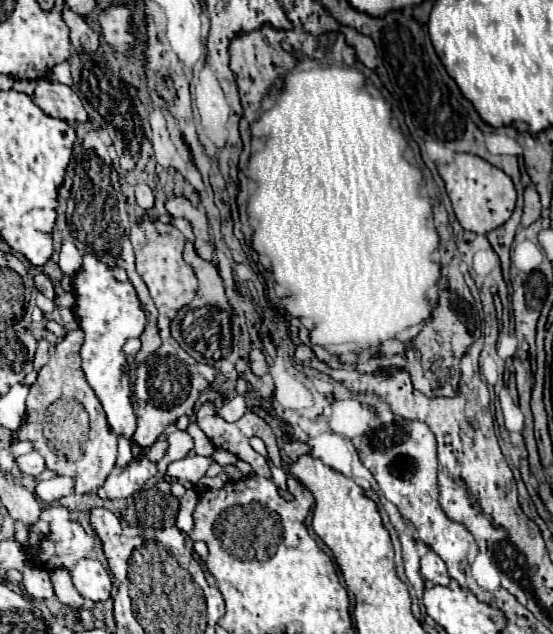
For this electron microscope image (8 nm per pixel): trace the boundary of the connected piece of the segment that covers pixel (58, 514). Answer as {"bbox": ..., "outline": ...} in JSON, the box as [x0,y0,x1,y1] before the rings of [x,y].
{"bbox":[34,504,94,570],"outline":[[[54,504],[42,512],[42,520],[50,524],[50,534],[40,544],[40,550],[34,558],[34,566],[44,570],[64,566],[72,570],[72,566],[80,560],[90,556],[94,546],[94,536],[88,534],[78,522],[70,518],[70,512]]]}

